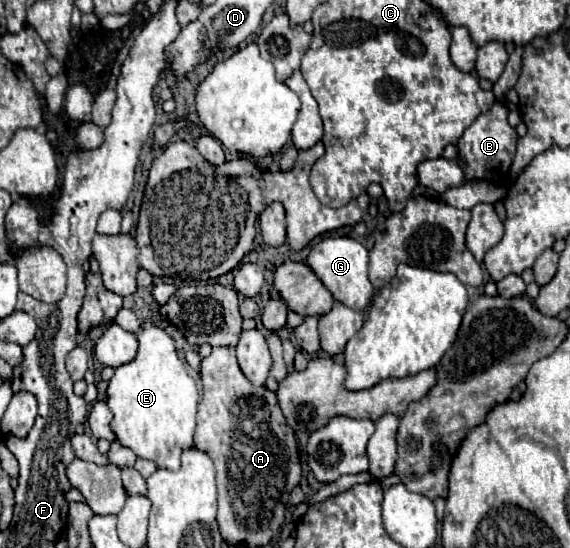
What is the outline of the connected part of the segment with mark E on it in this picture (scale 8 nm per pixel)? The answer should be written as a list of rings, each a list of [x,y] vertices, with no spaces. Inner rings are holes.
[[[142,324],[136,332],[140,342],[132,362],[116,368],[108,382],[108,408],[114,414],[112,432],[116,442],[130,448],[138,458],[152,460],[158,468],[180,468],[180,454],[194,446],[196,406],[200,400],[194,378],[178,360],[172,338],[156,324]]]

